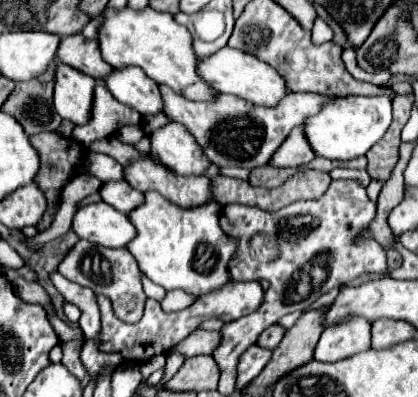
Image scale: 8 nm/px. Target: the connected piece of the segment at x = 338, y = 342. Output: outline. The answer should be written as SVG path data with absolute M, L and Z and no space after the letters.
M348 316L322 332L314 351L314 358L322 362L336 362L340 358L348 358L368 348L370 322L362 316Z

